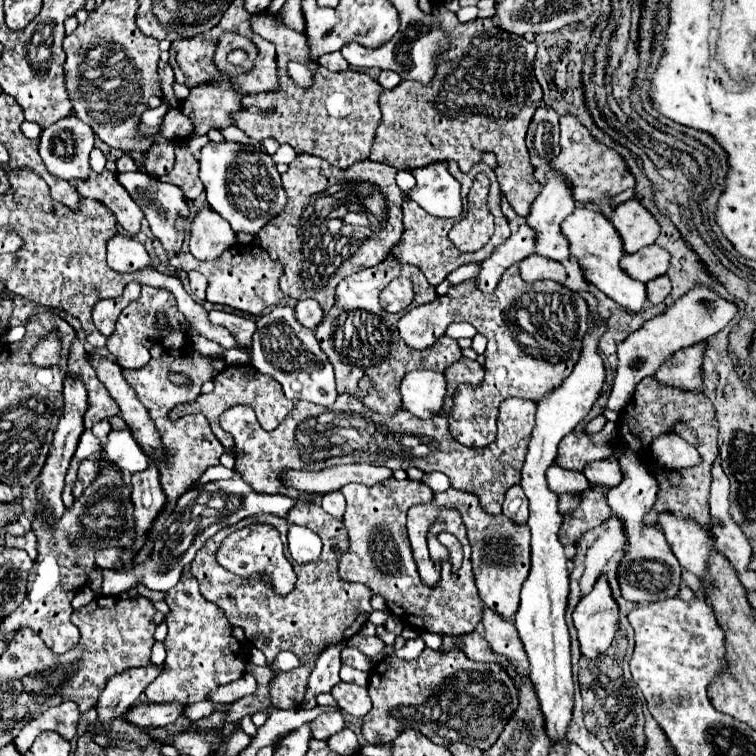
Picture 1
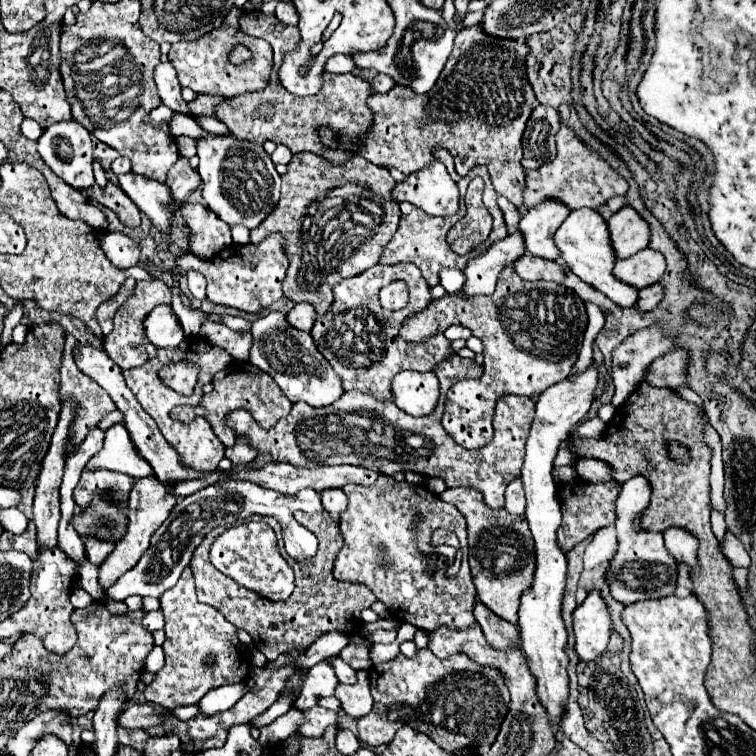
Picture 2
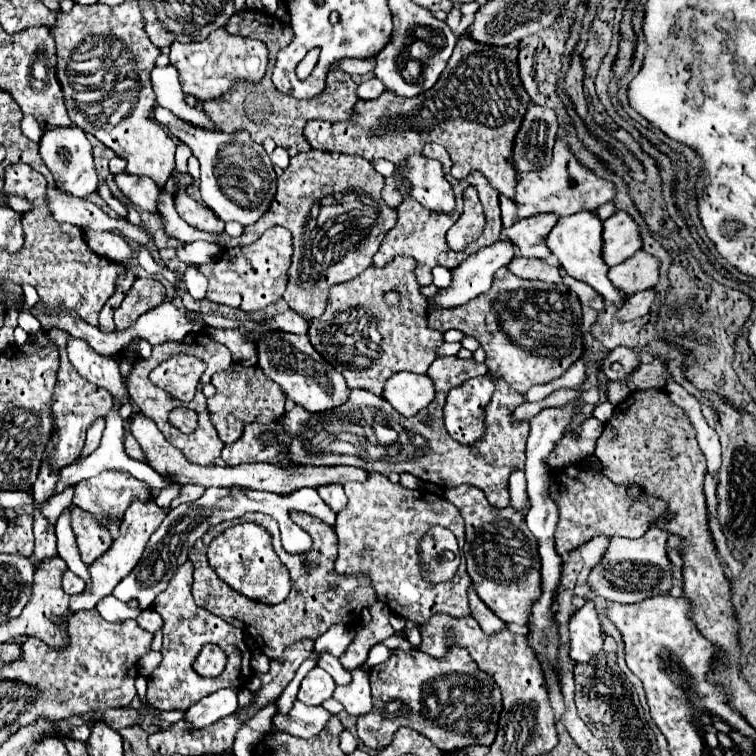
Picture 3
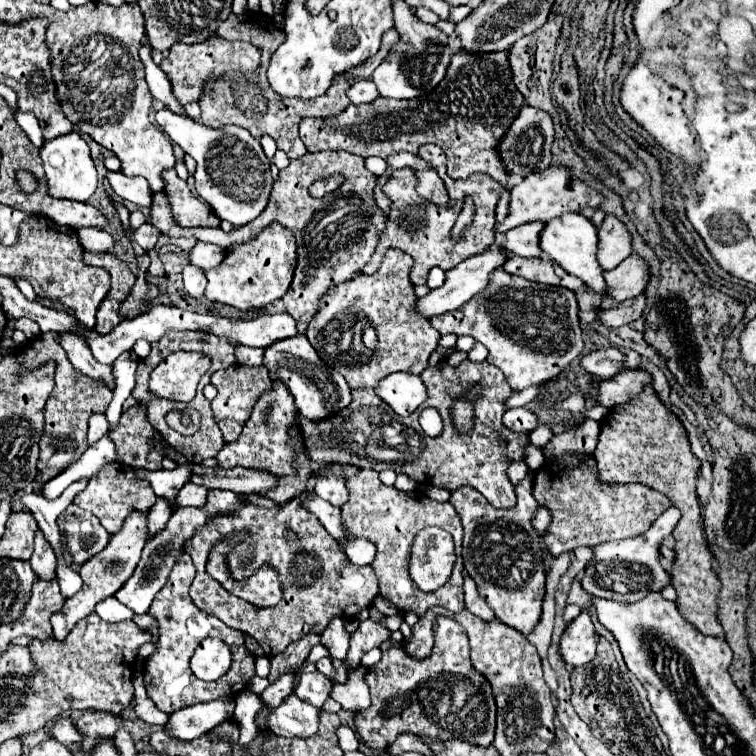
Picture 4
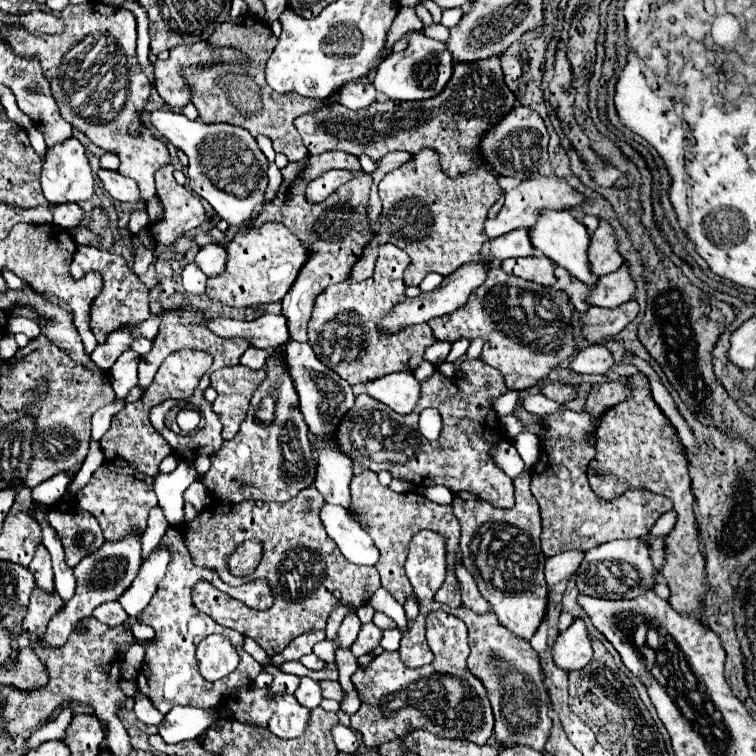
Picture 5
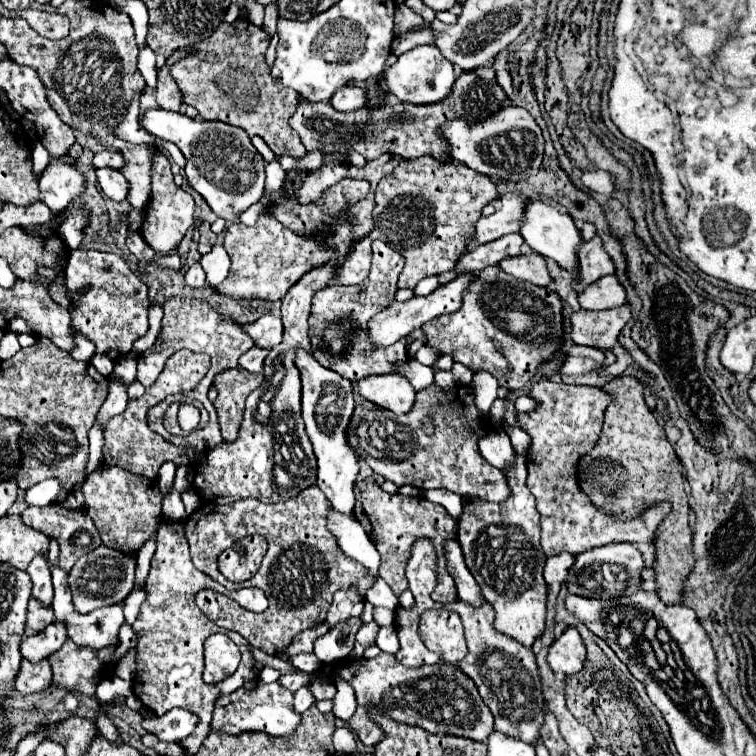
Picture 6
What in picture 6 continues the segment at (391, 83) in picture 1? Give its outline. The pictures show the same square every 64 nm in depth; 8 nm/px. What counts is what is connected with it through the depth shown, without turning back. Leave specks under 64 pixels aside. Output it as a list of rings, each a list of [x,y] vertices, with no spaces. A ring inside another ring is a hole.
[[[344,86],[336,90],[330,98],[330,106],[340,112],[358,110],[358,108],[364,108],[364,104],[366,104],[366,90],[358,86]]]

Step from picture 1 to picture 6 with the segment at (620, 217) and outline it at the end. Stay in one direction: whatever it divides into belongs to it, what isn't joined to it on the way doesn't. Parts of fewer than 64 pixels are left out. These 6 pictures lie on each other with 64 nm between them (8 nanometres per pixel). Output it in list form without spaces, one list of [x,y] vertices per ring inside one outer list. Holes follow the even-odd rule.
[[[594,236],[590,242],[582,244],[578,256],[580,256],[580,276],[576,276],[572,290],[582,292],[586,286],[600,280],[602,276],[614,274],[614,264],[608,258],[608,254],[604,252],[602,240],[598,236]]]

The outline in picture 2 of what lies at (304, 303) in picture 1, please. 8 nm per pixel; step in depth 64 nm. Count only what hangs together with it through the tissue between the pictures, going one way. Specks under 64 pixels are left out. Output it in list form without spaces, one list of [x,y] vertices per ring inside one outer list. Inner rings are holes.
[[[296,304],[286,316],[288,316],[288,324],[292,324],[292,328],[300,328],[302,332],[310,332],[316,320],[316,312],[310,304]]]

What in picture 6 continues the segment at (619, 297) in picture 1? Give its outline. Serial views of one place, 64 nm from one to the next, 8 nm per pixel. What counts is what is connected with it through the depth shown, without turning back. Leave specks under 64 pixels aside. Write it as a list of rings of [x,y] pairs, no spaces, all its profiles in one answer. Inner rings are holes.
[[[530,198],[526,202],[526,208],[524,208],[524,220],[522,220],[522,226],[520,226],[520,236],[524,238],[524,242],[534,252],[538,252],[540,256],[552,258],[562,268],[576,274],[576,270],[578,270],[576,252],[578,252],[578,248],[582,244],[582,236],[580,236],[580,230],[574,226],[574,220],[570,218],[570,214],[560,210],[560,206],[546,204],[540,198]]]

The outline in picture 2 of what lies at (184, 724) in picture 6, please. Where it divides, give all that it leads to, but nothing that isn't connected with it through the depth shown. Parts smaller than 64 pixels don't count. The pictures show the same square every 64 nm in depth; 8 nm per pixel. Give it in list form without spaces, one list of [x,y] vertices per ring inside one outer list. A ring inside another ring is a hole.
[[[252,680],[248,682],[240,682],[240,684],[232,684],[232,686],[220,686],[214,688],[212,692],[208,692],[208,696],[204,696],[198,702],[198,710],[202,716],[216,716],[220,712],[226,712],[228,708],[232,708],[250,688],[252,688]]]

